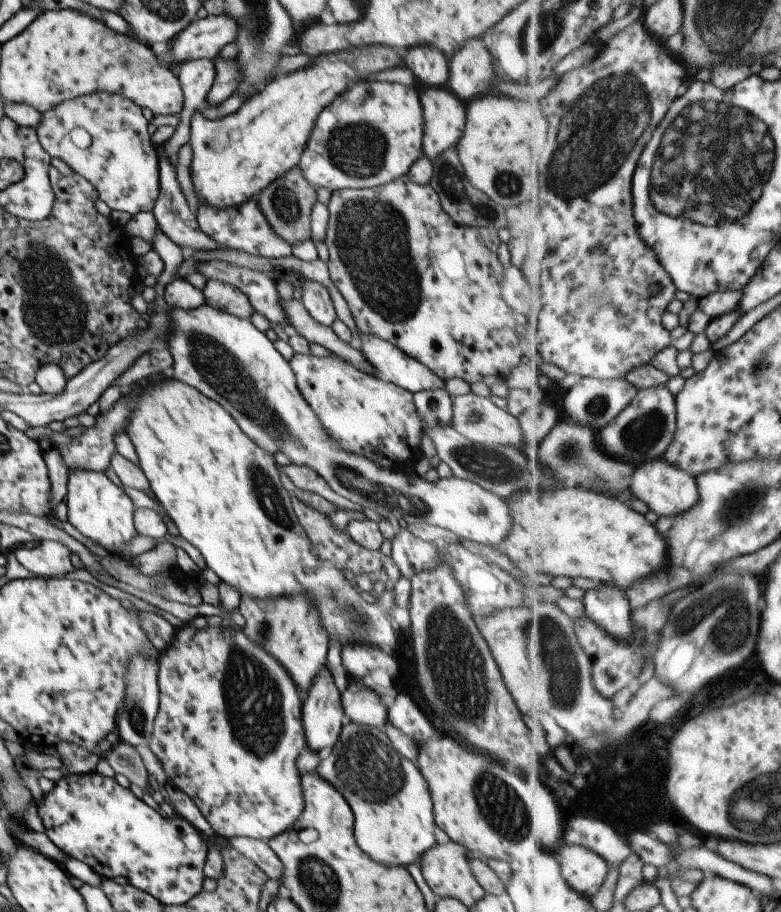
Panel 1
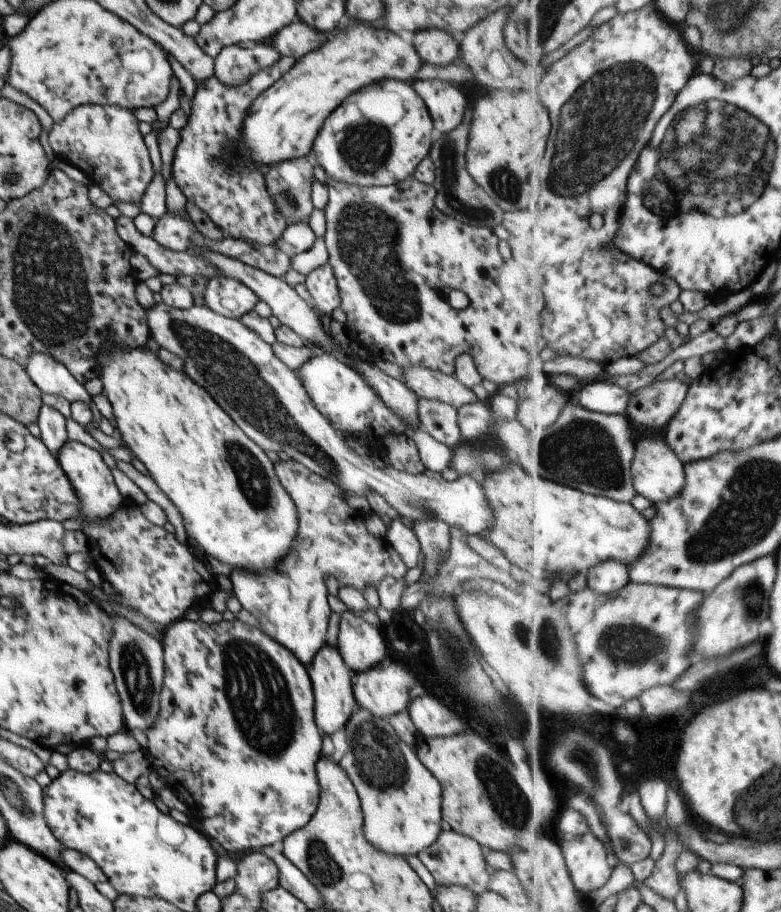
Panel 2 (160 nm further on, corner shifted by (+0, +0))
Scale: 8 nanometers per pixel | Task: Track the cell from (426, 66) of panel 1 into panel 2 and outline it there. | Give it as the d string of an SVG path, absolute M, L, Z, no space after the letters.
M419 30L413 34L413 48L423 63L443 66L452 63L459 56L459 44L443 30Z

